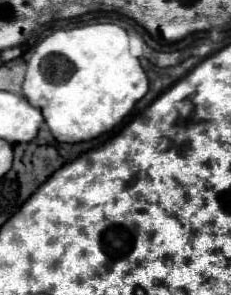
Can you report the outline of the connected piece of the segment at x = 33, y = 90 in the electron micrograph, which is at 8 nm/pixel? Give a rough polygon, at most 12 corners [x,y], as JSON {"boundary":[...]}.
{"boundary":[[115,23],[59,29],[23,95],[59,143],[117,127],[149,89]]}

